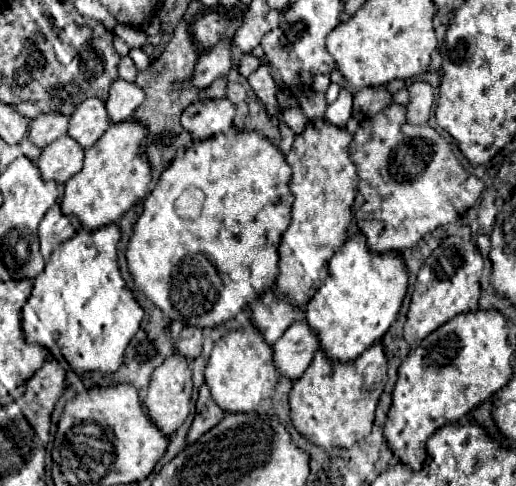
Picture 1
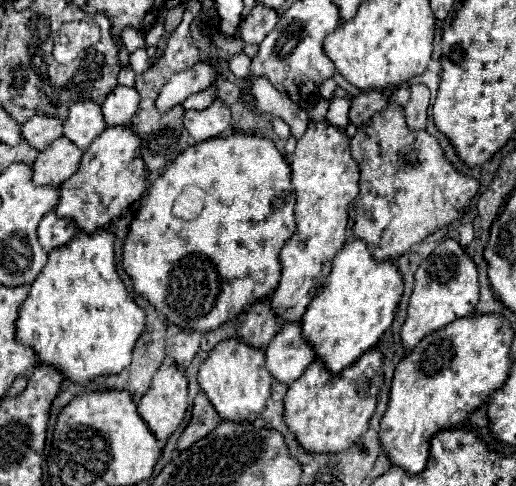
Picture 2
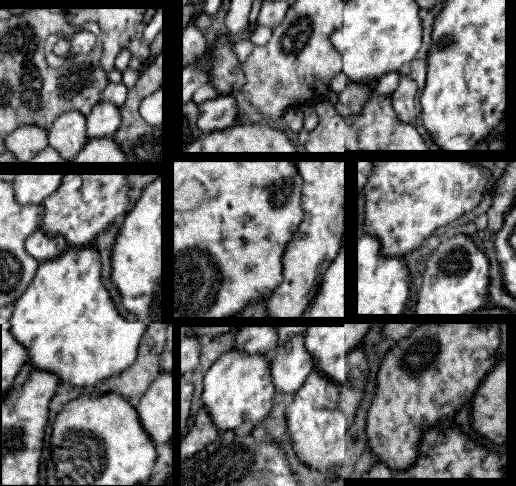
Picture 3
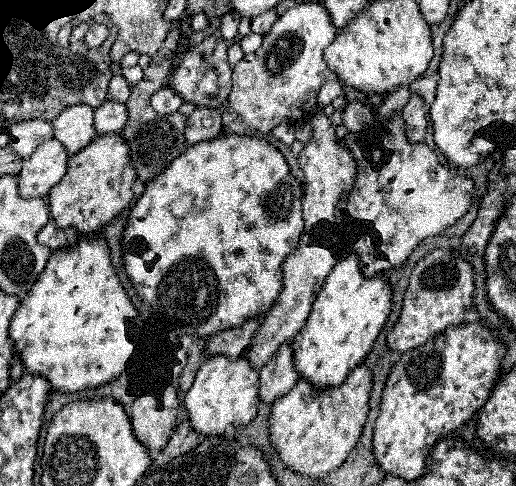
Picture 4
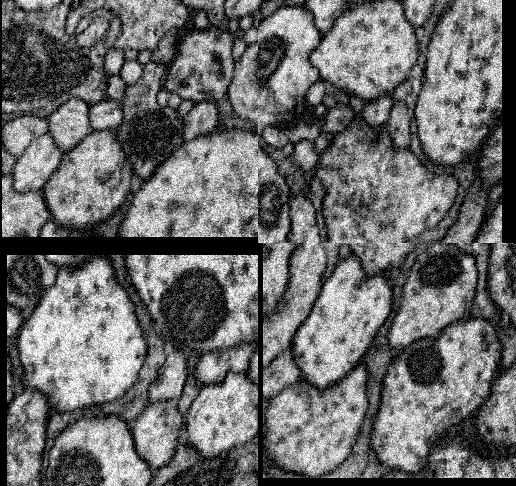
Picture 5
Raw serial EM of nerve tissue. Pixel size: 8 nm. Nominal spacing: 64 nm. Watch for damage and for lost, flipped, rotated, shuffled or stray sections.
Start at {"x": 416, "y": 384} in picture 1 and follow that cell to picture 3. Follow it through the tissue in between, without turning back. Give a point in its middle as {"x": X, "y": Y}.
{"x": 424, "y": 382}

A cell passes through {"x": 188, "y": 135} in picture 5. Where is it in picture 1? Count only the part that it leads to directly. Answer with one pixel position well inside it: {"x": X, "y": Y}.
{"x": 204, "y": 118}

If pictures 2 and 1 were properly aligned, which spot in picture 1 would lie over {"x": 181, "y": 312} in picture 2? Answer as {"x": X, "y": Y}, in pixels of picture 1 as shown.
{"x": 181, "y": 312}

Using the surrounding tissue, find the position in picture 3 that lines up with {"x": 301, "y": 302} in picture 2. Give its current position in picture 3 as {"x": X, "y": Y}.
{"x": 303, "y": 294}

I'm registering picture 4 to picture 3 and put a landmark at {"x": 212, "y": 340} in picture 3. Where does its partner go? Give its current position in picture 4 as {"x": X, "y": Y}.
{"x": 203, "y": 337}

